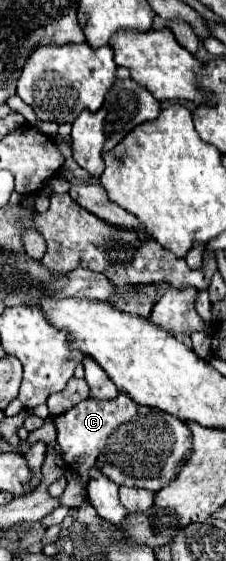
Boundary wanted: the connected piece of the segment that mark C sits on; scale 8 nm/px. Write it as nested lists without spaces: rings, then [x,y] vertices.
[[[123,394],[105,402],[87,398],[71,410],[59,414],[55,418],[55,428],[63,462],[69,470],[73,468],[79,472],[83,488],[87,488],[89,470],[97,468],[119,486],[157,492],[175,478],[175,472],[179,472],[183,460],[191,452],[191,434],[187,432],[185,422],[159,408],[139,406]]]

